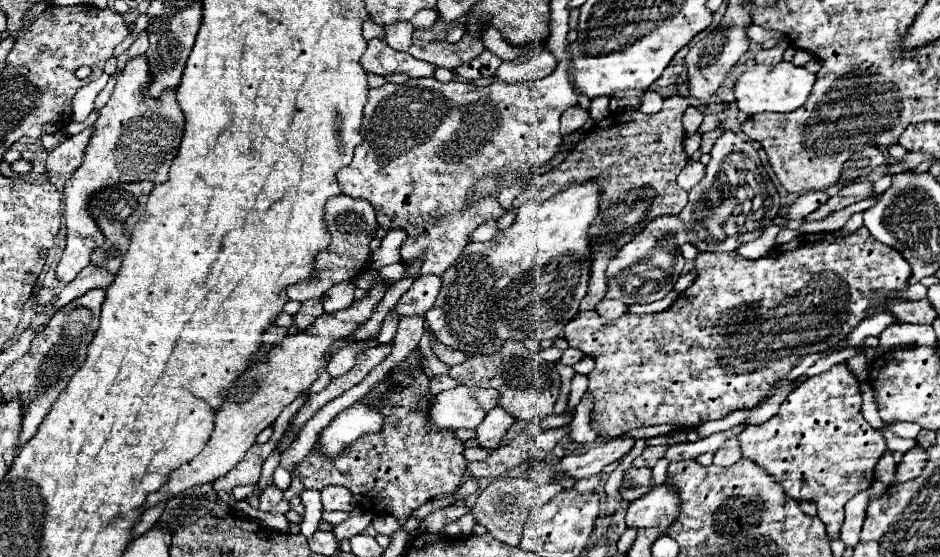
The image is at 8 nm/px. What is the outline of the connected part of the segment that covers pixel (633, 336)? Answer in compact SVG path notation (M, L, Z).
M860 228L852 234L844 234L844 232L802 234L796 240L796 244L800 244L800 246L796 246L792 250L774 248L758 260L746 260L746 258L738 256L738 252L700 252L695 259L696 278L694 278L694 282L664 312L656 312L656 314L626 312L618 320L602 320L602 316L598 316L598 312L592 310L592 312L580 312L576 318L572 318L564 326L564 338L568 340L568 344L572 348L582 350L584 354L588 354L596 360L596 368L588 374L588 378L590 378L588 392L594 398L592 410L590 410L592 430L598 436L606 438L606 436L622 436L624 432L628 432L632 428L658 426L658 424L674 424L674 426L694 428L694 426L698 426L698 422L702 424L706 420L722 418L724 414L728 414L732 410L758 406L762 396L768 392L770 384L784 378L806 354L814 354L814 352L822 352L822 350L832 348L838 340L846 338L858 326L860 320L866 318L866 310L870 306L874 306L878 298L884 298L888 290L904 290L908 286L908 274L910 274L908 262L904 262L904 258L900 258L900 254L896 250L892 250L890 246L884 246L882 242L874 240L866 228Z

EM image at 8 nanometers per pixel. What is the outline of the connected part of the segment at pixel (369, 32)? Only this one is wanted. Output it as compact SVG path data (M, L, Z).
M368 18L364 22L364 38L366 40L372 40L372 38L384 38L384 28L378 26L372 18Z

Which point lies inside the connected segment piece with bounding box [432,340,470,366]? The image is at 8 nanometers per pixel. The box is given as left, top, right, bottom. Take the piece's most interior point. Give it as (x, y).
(447, 355)

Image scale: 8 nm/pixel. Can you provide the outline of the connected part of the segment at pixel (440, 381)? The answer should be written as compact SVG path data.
M448 374L432 376L432 378L430 378L430 388L428 388L428 392L426 392L426 402L432 402L440 392L450 390L450 388L456 388L456 386L458 386L458 382L456 382L452 376L448 376Z

